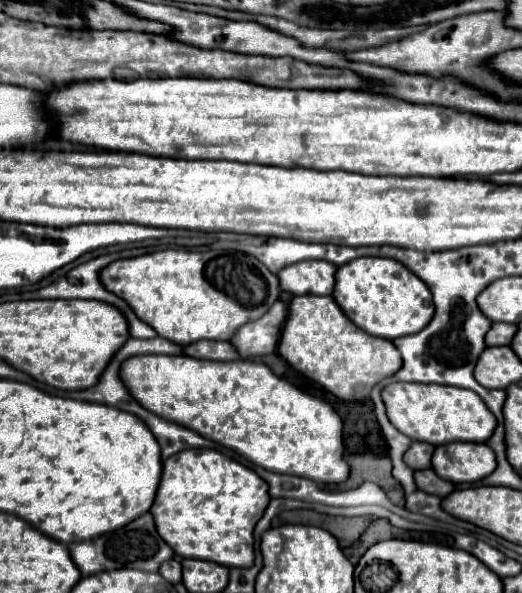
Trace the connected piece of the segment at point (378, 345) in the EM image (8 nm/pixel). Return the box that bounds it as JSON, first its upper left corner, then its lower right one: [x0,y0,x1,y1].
[278,297,402,401]

